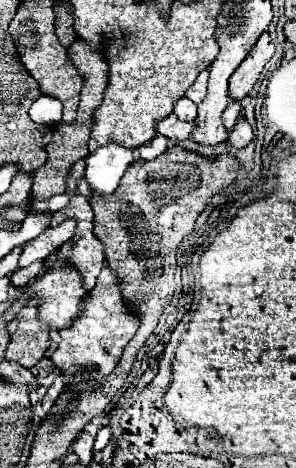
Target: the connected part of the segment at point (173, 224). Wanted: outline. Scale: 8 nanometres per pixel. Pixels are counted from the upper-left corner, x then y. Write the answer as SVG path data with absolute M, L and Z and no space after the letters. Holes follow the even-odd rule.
M173 146L151 162L135 160L123 174L121 184L113 194L95 194L89 198L95 214L93 230L105 246L105 258L109 262L109 268L115 268L117 276L121 278L127 304L131 304L131 308L135 308L135 312L139 312L143 320L147 320L147 306L151 304L151 300L155 300L155 296L151 296L151 290L155 290L157 286L161 288L161 272L171 270L165 262L165 248L177 250L179 242L189 232L193 232L195 220L203 212L209 198L221 188L227 188L235 180L235 176L237 160L227 154L215 160L207 160L199 154ZM151 230L169 230L157 232L157 240L153 234L153 256Z

